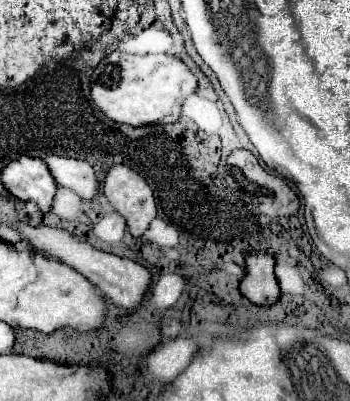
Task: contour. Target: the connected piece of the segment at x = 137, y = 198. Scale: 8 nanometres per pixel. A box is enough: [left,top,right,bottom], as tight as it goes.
[103,166,157,238]

